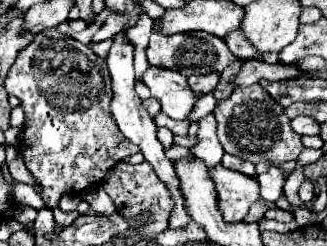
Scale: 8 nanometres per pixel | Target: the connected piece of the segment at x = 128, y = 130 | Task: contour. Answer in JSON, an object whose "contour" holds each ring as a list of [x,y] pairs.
{"contour":[[[113,36],[113,46],[111,46],[111,52],[107,56],[107,66],[109,66],[109,72],[111,72],[111,80],[113,80],[113,102],[111,102],[111,114],[119,126],[119,130],[133,142],[141,148],[141,152],[145,154],[145,160],[155,168],[157,176],[169,186],[171,190],[171,196],[175,200],[175,210],[171,214],[171,220],[169,220],[169,228],[181,228],[181,226],[187,226],[191,220],[189,216],[185,214],[185,208],[183,208],[183,196],[179,192],[179,186],[177,186],[177,176],[175,176],[175,170],[173,170],[173,162],[163,154],[163,146],[161,142],[157,140],[157,126],[153,124],[153,118],[143,110],[141,106],[141,100],[139,96],[135,94],[133,90],[133,84],[135,84],[135,76],[133,76],[133,44],[129,42],[127,36]]]}

